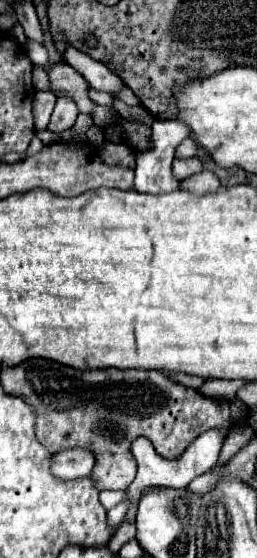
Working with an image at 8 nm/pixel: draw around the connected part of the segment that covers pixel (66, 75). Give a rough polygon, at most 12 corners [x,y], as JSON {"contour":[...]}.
{"contour":[[66,62],[48,68],[50,90],[92,114],[88,82]]}

